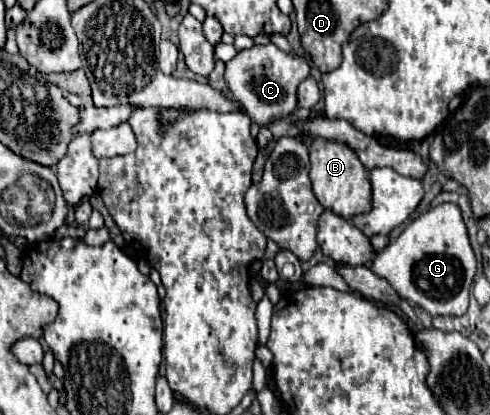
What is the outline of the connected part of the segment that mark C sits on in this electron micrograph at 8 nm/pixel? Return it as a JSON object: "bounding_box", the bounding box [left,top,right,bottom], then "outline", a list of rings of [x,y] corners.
{"bounding_box":[225,44,309,126],"outline":[[[255,44],[249,50],[241,50],[233,60],[225,64],[225,80],[229,90],[233,92],[233,98],[243,106],[251,120],[261,126],[287,118],[295,112],[297,86],[309,76],[309,72],[309,62],[303,56],[287,54],[275,44]]]}

